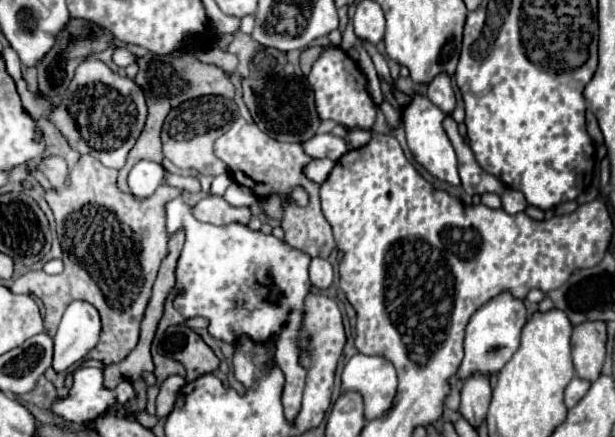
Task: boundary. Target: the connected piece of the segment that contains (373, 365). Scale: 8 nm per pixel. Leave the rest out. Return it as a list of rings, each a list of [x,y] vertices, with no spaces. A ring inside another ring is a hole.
[[[357,353],[345,365],[341,383],[343,391],[359,391],[363,395],[365,419],[377,419],[385,415],[393,403],[397,371],[385,357]]]

